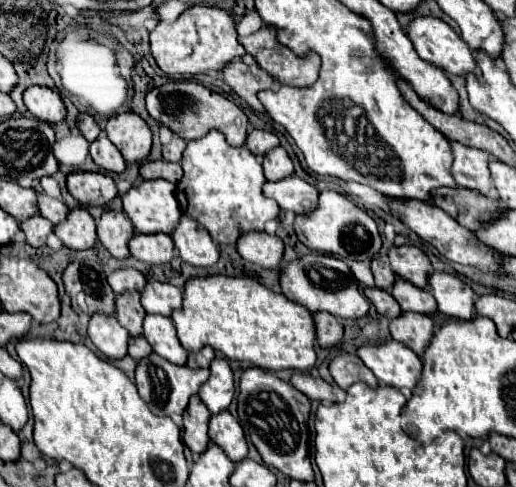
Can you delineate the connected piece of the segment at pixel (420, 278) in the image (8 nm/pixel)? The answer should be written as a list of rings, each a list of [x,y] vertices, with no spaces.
[[[398,246],[398,248],[392,248],[388,252],[388,258],[390,258],[390,264],[392,264],[392,270],[408,280],[410,284],[418,286],[418,288],[426,288],[428,286],[428,276],[430,276],[430,260],[428,256],[416,248],[416,246]]]

